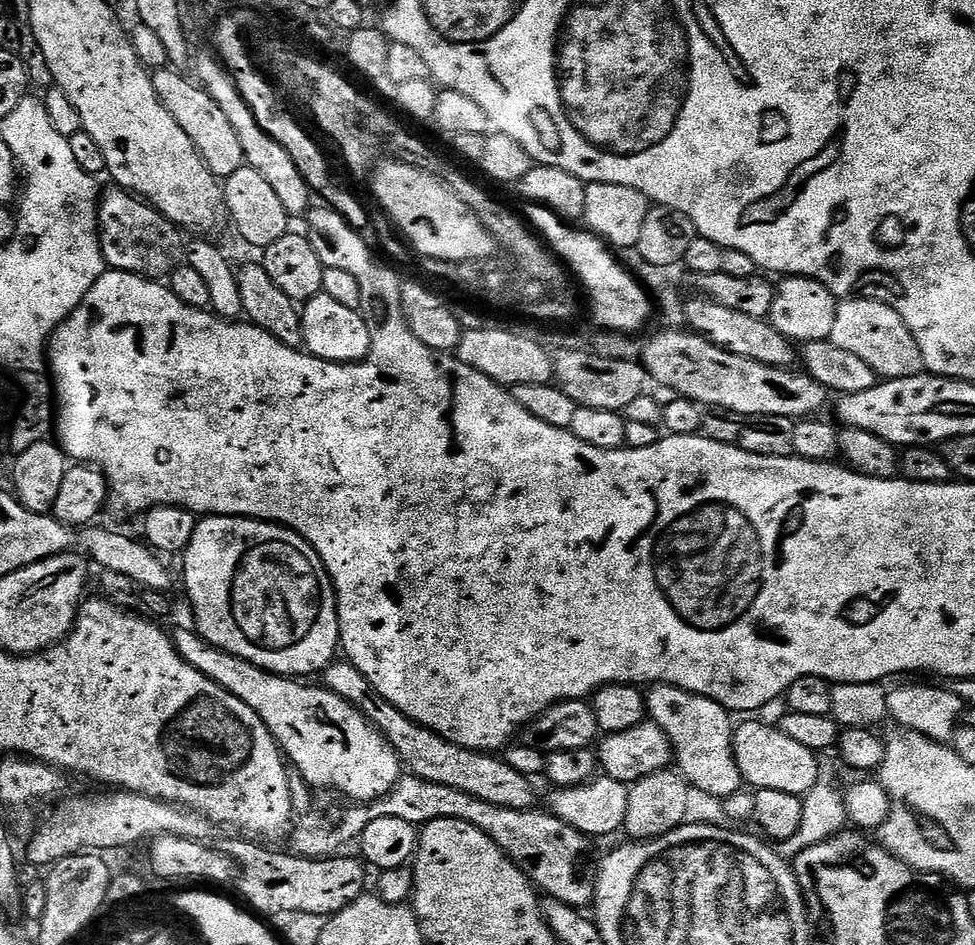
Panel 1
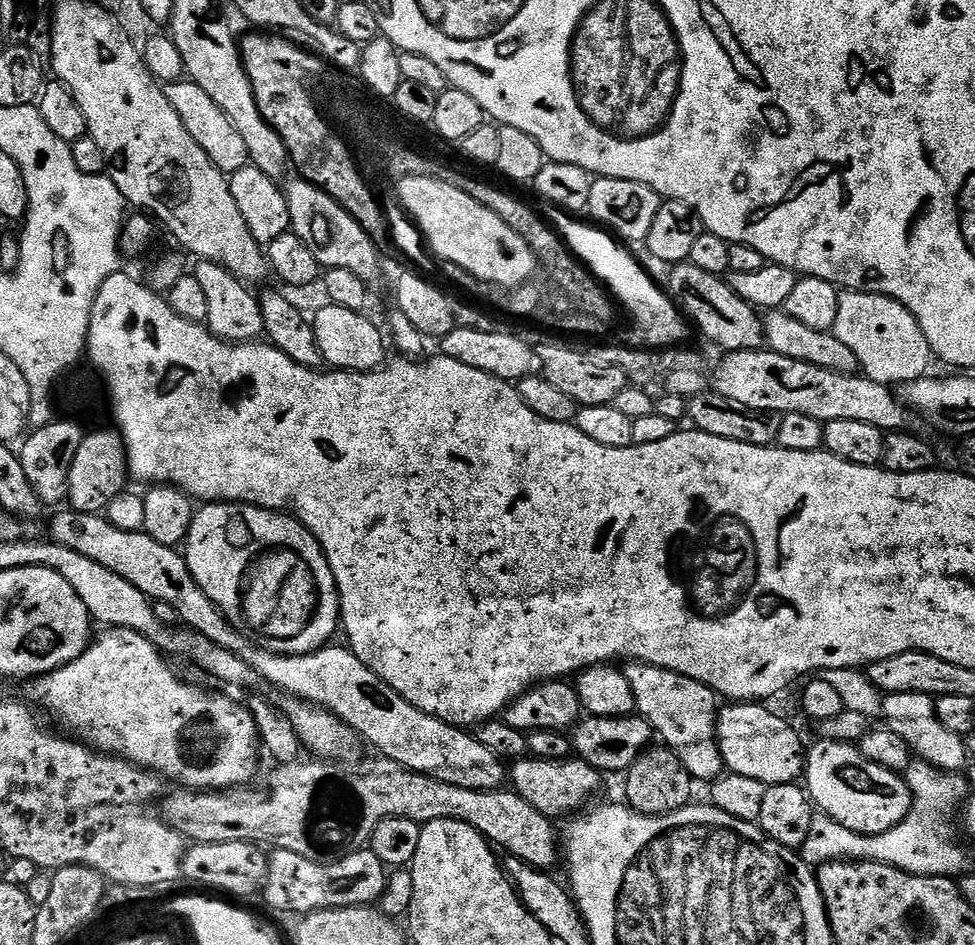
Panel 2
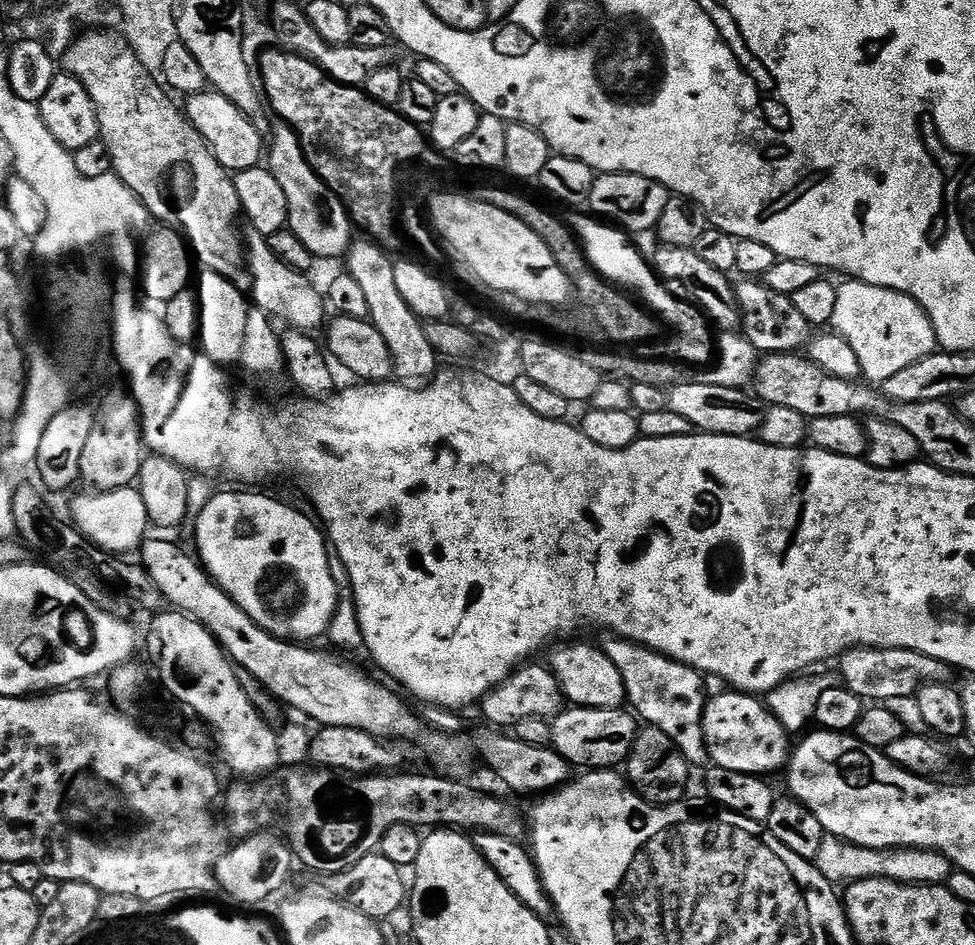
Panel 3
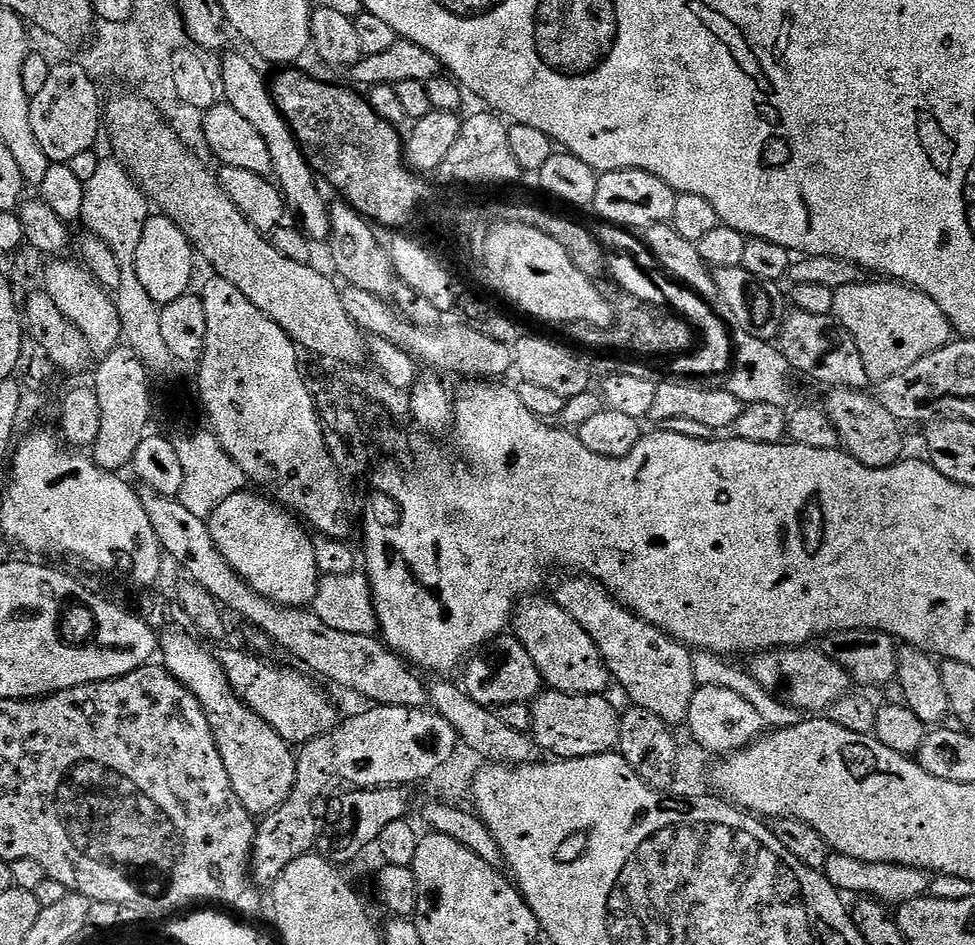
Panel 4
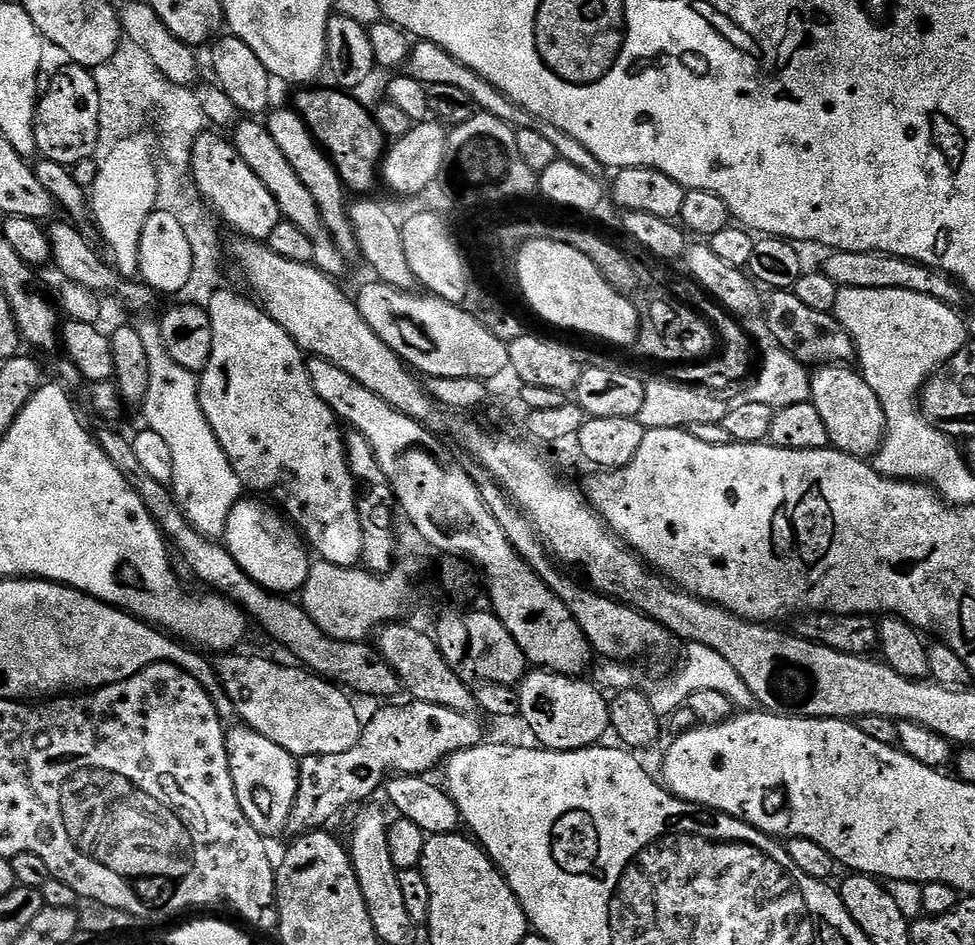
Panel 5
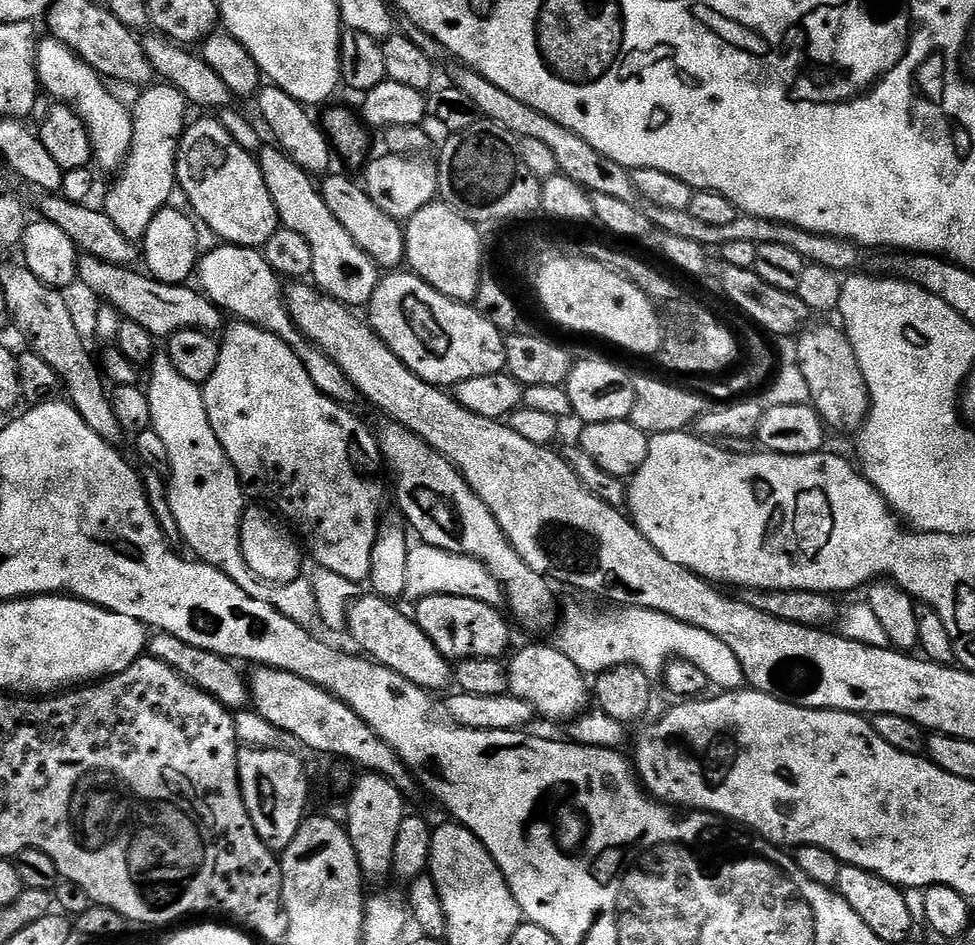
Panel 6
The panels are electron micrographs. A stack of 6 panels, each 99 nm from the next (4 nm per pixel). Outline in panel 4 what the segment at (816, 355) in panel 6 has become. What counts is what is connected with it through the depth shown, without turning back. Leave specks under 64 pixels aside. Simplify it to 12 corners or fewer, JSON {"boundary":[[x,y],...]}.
{"boundary":[[838,388],[826,415],[843,451],[893,468],[904,428],[871,391]]}

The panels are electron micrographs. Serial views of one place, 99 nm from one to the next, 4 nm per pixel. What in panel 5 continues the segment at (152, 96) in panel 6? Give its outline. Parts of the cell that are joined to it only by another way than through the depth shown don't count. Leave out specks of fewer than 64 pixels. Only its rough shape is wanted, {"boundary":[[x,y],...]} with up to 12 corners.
{"boundary":[[155,135],[126,138],[98,166],[90,212],[139,275],[142,230],[156,209]]}

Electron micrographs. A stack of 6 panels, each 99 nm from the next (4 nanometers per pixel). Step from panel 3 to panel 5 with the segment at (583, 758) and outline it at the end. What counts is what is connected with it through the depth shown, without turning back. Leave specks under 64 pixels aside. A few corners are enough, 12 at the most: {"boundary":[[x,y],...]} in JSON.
{"boundary":[[546,668],[520,681],[519,719],[552,752],[599,745],[609,697]]}

